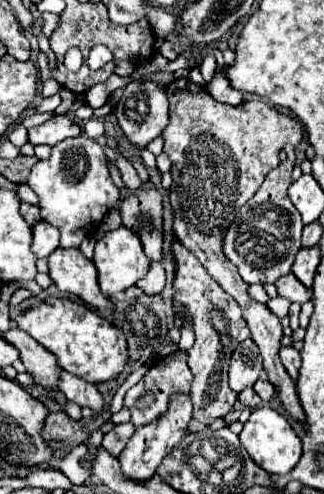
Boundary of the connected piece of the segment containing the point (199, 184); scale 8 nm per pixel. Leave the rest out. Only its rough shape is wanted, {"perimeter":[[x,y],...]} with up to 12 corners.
{"perimeter":[[166,86],[176,238],[240,304],[286,412],[280,318],[224,258],[224,230],[302,140],[260,100]]}

